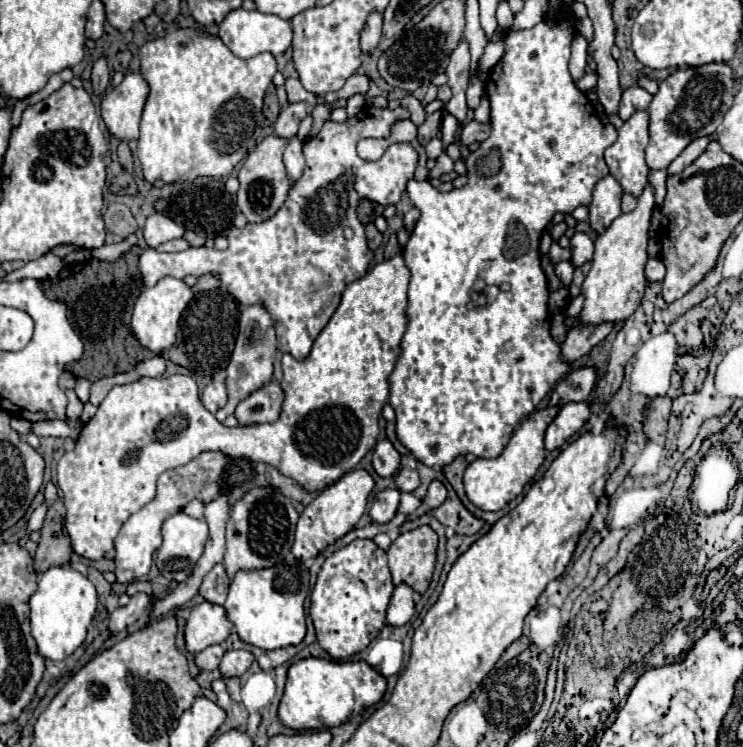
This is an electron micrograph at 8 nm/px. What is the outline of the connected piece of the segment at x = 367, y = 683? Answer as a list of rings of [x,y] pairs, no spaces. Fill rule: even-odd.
[[[300,659],[288,669],[286,689],[278,707],[278,719],[284,727],[294,731],[302,729],[320,729],[320,727],[338,727],[348,723],[354,715],[376,705],[386,691],[386,679],[378,675],[364,661],[326,661],[326,659]]]

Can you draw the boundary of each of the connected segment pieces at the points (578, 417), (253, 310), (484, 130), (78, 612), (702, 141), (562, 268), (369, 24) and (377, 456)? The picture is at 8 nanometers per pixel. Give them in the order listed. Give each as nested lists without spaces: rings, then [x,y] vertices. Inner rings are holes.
[[[568,403],[560,409],[558,417],[548,425],[546,429],[546,449],[554,451],[558,449],[566,439],[570,439],[578,429],[584,427],[584,423],[590,417],[588,403]]]
[[[260,305],[246,307],[240,315],[240,327],[238,327],[238,337],[236,337],[236,347],[232,351],[232,359],[226,367],[226,389],[228,389],[228,405],[224,405],[218,413],[216,419],[224,421],[228,415],[234,413],[236,405],[246,399],[250,393],[256,389],[264,387],[266,383],[272,381],[272,361],[276,355],[276,333],[274,333],[274,323],[268,315],[268,311]]]
[[[470,121],[470,123],[466,123],[466,125],[462,127],[458,139],[460,139],[462,145],[470,145],[470,143],[474,143],[474,141],[486,139],[486,135],[490,135],[490,125],[482,125],[482,123],[478,123],[478,121]]]
[[[70,565],[50,567],[46,573],[38,575],[38,591],[30,599],[30,625],[38,653],[50,661],[68,659],[84,643],[96,605],[94,585]]]
[[[698,137],[698,139],[694,139],[672,163],[670,163],[670,167],[668,167],[668,175],[676,175],[676,173],[680,173],[682,169],[686,169],[688,165],[692,165],[692,161],[706,149],[706,145],[710,143],[710,139],[708,137]]]
[[[564,261],[564,263],[558,263],[556,267],[554,267],[554,271],[556,271],[556,275],[558,275],[558,279],[568,287],[570,285],[570,281],[572,281],[572,273],[574,273],[574,267],[568,263],[568,261]]]
[[[374,13],[366,21],[366,27],[362,29],[362,39],[360,39],[362,51],[370,53],[380,43],[380,37],[382,37],[382,15]]]
[[[388,439],[378,441],[378,445],[374,449],[372,465],[374,465],[376,473],[382,475],[382,477],[396,475],[396,471],[400,467],[400,453],[394,449],[394,445]]]

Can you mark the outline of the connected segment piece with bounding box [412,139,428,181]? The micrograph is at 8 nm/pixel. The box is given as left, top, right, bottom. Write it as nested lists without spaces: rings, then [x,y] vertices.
[[[416,139],[412,141],[412,147],[418,151],[418,165],[416,165],[416,171],[414,171],[414,179],[426,181],[428,179],[428,169],[426,169],[426,153],[424,153],[424,147]]]

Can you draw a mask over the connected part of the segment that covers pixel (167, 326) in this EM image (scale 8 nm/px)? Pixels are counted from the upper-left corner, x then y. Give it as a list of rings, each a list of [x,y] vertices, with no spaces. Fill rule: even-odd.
[[[174,277],[160,279],[154,287],[144,289],[134,305],[132,313],[132,333],[138,339],[138,343],[154,353],[162,353],[170,345],[174,345],[179,331],[179,321],[182,311],[186,309],[188,301],[192,299],[192,289]]]

